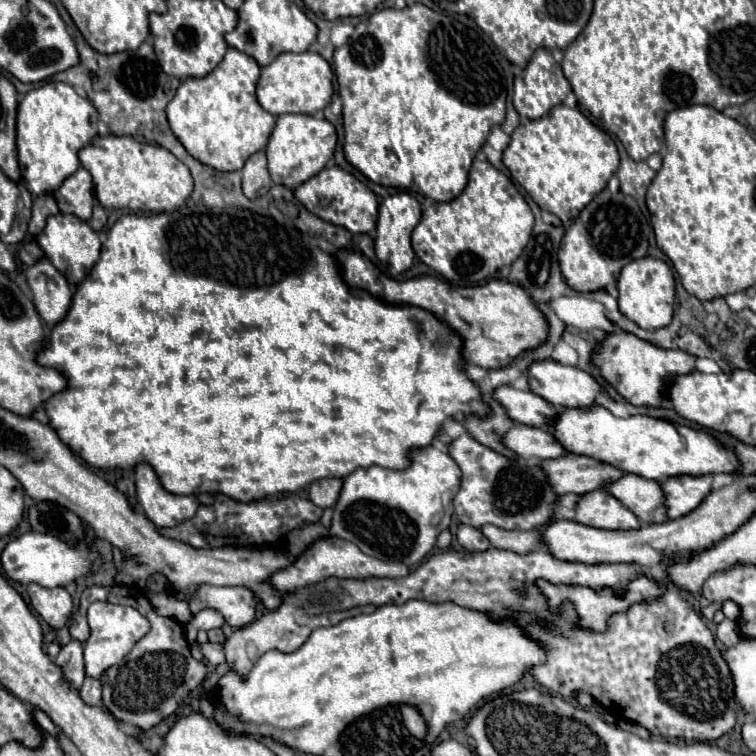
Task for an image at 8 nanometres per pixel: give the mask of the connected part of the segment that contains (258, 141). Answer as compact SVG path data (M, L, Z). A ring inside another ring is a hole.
M227 49L223 61L209 75L201 79L185 79L181 83L175 97L167 105L167 119L173 135L181 141L181 145L191 157L217 171L239 171L247 161L247 157L265 149L269 135L275 127L275 117L267 113L257 101L255 89L259 81L259 71L261 69L253 57L247 57L237 49Z

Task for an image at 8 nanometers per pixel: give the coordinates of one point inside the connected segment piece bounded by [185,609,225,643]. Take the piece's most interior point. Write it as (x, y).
(207, 619)

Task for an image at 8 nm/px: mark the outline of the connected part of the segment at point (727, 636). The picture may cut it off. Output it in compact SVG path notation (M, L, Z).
M729 619L721 621L721 623L717 625L717 637L719 637L719 641L723 641L727 647L733 647L733 645L737 645L737 643L739 643L737 625L735 625L733 621L729 621Z

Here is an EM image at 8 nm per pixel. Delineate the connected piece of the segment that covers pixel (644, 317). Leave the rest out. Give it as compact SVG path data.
M643 257L639 261L631 261L621 269L619 281L619 309L631 321L635 321L643 329L661 329L671 323L673 305L675 305L675 281L669 265L655 257Z

